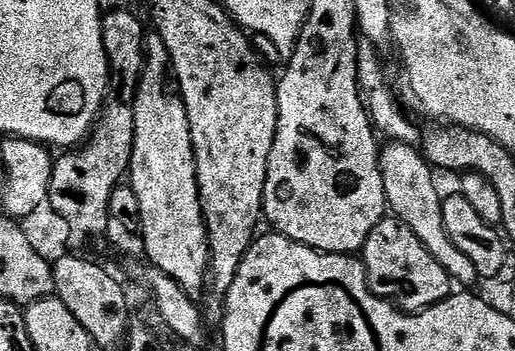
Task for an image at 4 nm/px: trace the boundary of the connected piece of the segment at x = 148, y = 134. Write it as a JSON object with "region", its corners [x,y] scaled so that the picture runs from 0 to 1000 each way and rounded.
{"region":[[[291,94],[282,103],[280,131],[283,185],[268,219],[268,268],[260,276],[260,410],[249,530],[264,550],[272,672],[289,758],[334,789],[350,823],[383,835],[404,806],[408,684],[384,567],[369,348],[351,279],[334,265],[332,239],[322,239],[330,154],[318,117]]]}

